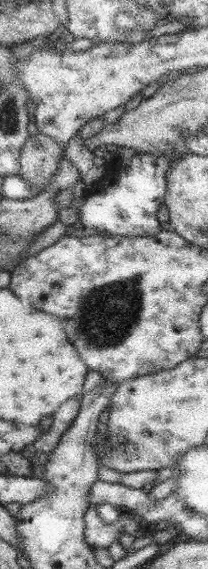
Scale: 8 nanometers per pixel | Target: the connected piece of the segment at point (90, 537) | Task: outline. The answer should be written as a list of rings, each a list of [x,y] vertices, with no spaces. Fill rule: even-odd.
[[[90,507],[85,512],[84,520],[86,521],[85,543],[94,549],[108,549],[122,535],[123,527],[119,523],[108,524],[102,520],[95,507]]]

